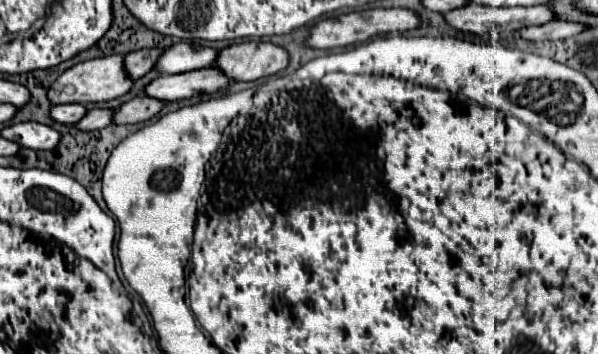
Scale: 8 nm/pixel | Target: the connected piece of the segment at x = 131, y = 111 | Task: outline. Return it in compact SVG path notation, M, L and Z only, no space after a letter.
M134 97L132 101L124 103L120 109L116 109L114 113L114 123L140 123L140 121L148 121L154 115L160 113L160 109L166 105L166 101L156 99L156 97Z

